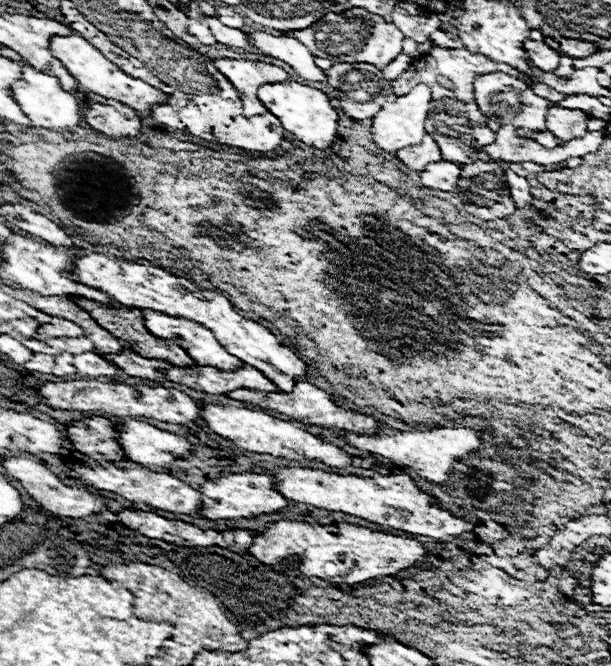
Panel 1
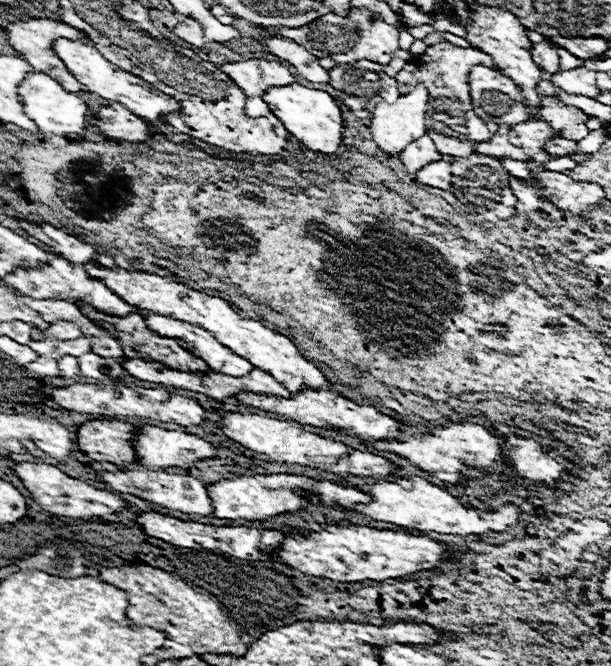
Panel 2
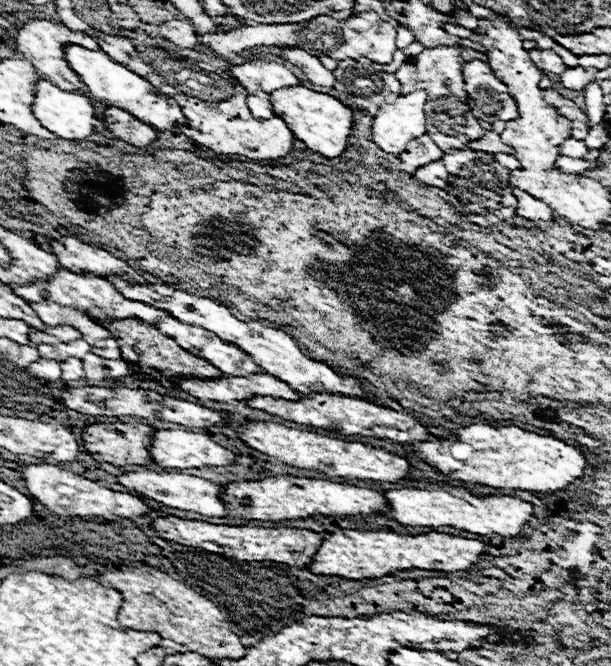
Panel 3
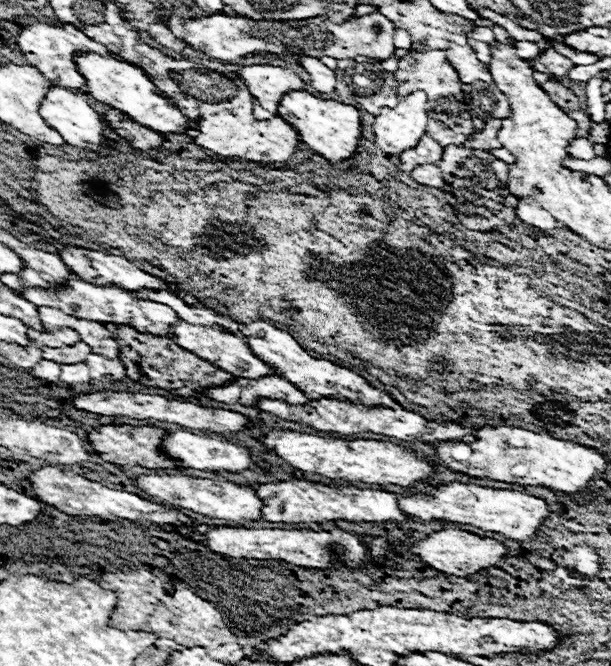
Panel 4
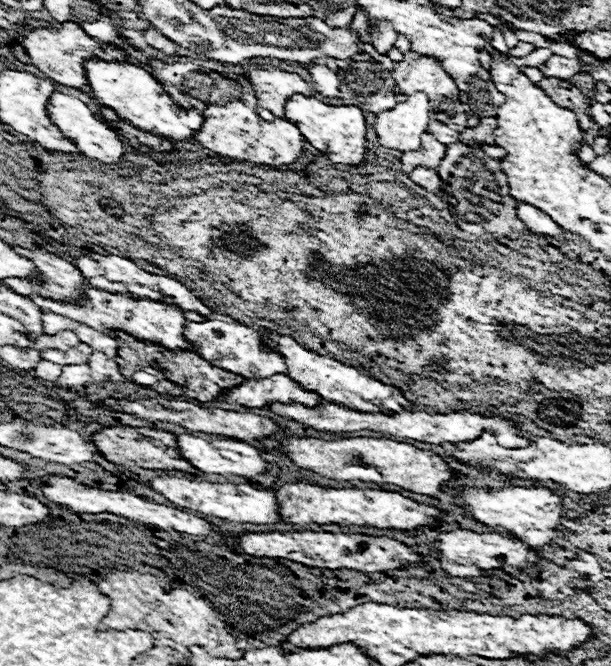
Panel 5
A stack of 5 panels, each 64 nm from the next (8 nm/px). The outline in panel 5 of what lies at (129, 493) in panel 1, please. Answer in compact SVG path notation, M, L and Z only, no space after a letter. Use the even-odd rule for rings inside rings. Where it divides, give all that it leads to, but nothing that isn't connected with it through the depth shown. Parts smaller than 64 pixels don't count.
M152 478L148 480L148 486L168 498L172 504L180 508L188 508L194 512L200 512L204 516L216 516L230 522L250 522L250 524L276 524L278 522L278 504L274 498L274 492L270 490L256 490L250 484L212 484L204 480L188 480L188 478Z

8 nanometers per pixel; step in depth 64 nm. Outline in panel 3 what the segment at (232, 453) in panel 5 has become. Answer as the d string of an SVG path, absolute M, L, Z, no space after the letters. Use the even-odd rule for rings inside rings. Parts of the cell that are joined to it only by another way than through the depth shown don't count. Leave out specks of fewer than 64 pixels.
M154 430L148 446L152 460L160 468L202 468L234 464L234 454L218 446L204 434L186 430Z

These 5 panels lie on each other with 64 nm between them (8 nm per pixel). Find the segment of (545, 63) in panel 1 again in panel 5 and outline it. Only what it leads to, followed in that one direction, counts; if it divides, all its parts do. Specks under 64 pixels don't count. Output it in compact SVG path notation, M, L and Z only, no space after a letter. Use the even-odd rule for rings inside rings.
M554 54L554 56L550 56L550 58L546 60L546 64L538 66L538 70L540 70L544 76L552 76L552 78L560 78L560 80L570 80L572 76L578 74L580 62Z

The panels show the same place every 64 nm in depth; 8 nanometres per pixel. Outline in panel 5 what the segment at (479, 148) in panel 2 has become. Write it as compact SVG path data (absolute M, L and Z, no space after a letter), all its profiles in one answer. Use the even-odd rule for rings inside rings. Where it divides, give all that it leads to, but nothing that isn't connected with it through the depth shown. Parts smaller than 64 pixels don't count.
M484 118L480 120L480 124L476 128L468 128L466 132L460 134L460 142L472 148L480 148L482 144L488 146L496 146L492 132L498 128L498 120L496 118Z

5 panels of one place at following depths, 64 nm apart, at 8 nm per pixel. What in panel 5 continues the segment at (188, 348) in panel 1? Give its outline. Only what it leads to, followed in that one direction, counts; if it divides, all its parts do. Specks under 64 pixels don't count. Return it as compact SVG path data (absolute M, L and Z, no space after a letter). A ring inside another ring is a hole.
M208 320L208 322L190 322L184 326L184 336L192 342L192 348L196 354L204 356L210 364L216 364L218 368L224 368L228 372L236 372L244 378L262 378L262 376L274 376L276 372L286 372L284 360L276 352L268 352L260 348L260 334L244 326L240 322L222 322L222 320Z

